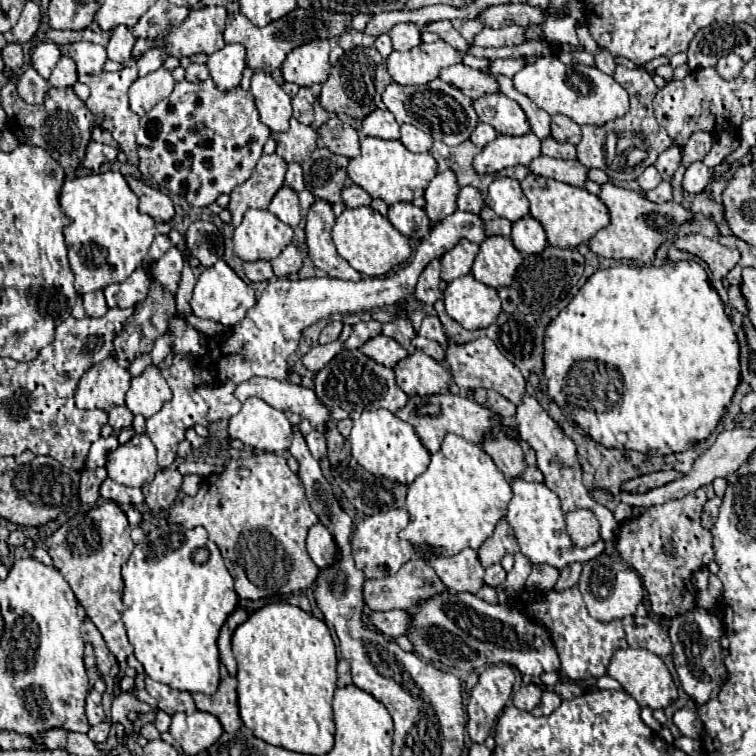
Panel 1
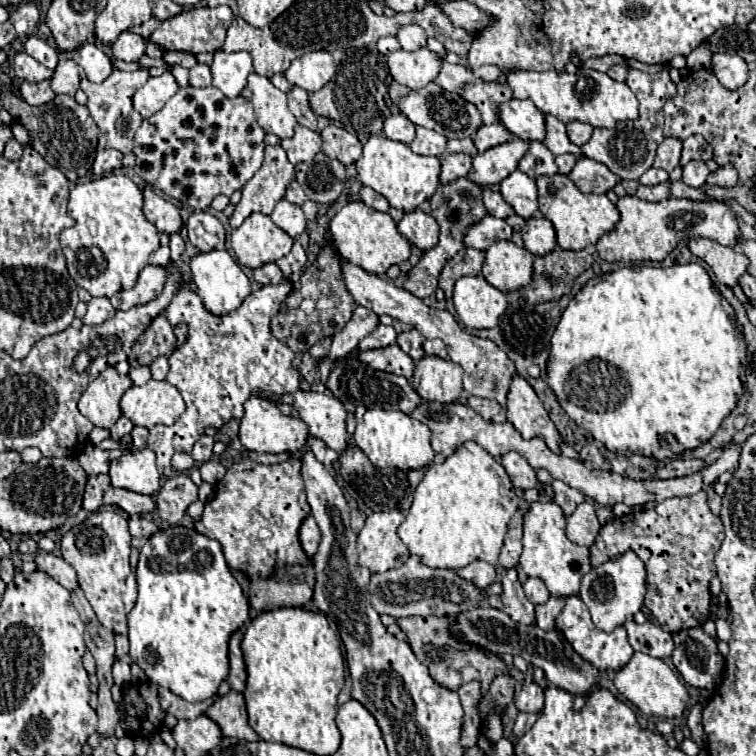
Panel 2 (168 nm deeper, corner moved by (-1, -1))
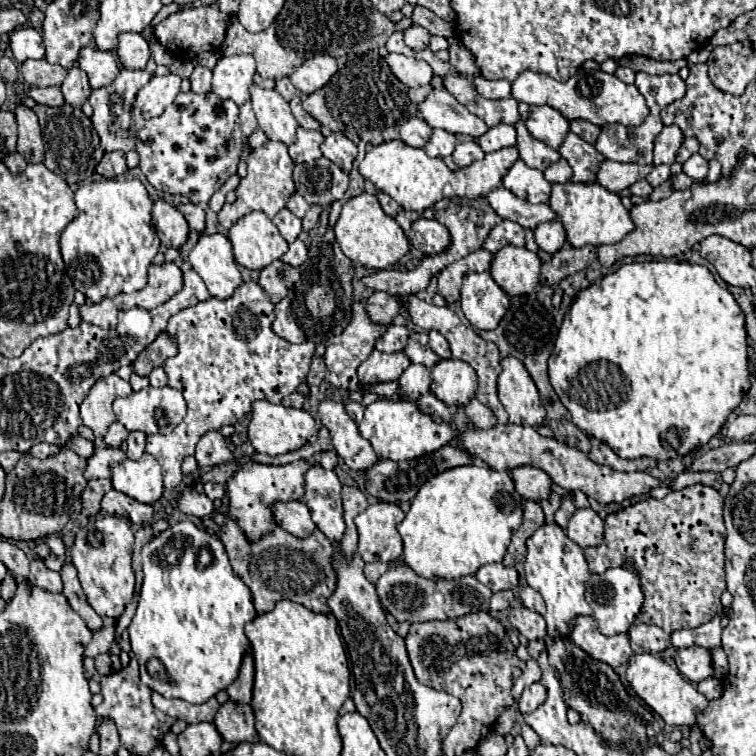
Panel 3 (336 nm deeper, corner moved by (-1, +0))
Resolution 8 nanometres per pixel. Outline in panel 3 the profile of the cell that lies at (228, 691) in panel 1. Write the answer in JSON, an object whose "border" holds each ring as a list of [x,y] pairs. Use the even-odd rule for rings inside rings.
{"border":[[[228,700],[214,716],[214,724],[226,742],[258,742],[254,728],[254,714],[250,704],[238,704]]]}

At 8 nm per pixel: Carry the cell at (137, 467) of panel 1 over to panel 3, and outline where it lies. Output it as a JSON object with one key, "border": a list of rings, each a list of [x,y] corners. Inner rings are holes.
{"border":[[[144,454],[138,460],[126,460],[114,466],[112,484],[118,492],[124,492],[130,498],[144,504],[154,504],[164,490],[160,464],[150,454]]]}

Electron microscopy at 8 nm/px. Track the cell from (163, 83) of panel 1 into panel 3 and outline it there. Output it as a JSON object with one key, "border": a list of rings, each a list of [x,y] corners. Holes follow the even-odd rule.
{"border":[[[176,74],[152,76],[150,82],[136,94],[136,104],[140,106],[144,118],[148,120],[160,116],[164,108],[174,102],[178,92],[180,92],[180,76]]]}

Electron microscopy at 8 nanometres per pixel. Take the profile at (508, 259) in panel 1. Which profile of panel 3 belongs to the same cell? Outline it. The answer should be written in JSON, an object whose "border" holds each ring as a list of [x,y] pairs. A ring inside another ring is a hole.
{"border":[[[504,246],[494,254],[490,274],[494,282],[508,294],[528,294],[540,284],[540,258],[518,246]]]}

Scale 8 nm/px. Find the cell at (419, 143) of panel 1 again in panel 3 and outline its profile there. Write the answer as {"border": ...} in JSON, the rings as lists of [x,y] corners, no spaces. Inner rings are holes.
{"border":[[[434,128],[432,136],[428,138],[428,142],[424,146],[424,152],[432,158],[446,158],[454,152],[454,148],[456,148],[456,136],[446,130]]]}

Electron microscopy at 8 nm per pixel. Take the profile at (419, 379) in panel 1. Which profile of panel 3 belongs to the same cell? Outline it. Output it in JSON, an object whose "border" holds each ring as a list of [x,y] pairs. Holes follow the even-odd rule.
{"border":[[[440,360],[430,368],[430,392],[446,406],[464,406],[474,398],[476,372],[462,360]]]}

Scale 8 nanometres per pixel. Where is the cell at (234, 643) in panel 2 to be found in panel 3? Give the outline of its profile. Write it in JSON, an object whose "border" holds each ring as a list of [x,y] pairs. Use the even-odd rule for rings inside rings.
{"border":[[[248,650],[244,654],[244,658],[242,658],[242,666],[240,666],[238,678],[228,686],[226,692],[228,692],[232,702],[248,704],[252,700],[252,684],[254,684],[254,662],[252,662],[252,654]]]}

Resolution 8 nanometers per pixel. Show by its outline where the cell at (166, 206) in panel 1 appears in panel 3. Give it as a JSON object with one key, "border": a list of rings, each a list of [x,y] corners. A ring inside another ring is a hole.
{"border":[[[156,200],[152,208],[152,222],[156,226],[156,232],[160,240],[166,246],[182,246],[188,238],[188,224],[184,216],[168,202]]]}

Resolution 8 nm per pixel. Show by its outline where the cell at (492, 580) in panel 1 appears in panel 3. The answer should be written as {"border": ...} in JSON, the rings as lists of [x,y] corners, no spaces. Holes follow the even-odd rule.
{"border":[[[484,464],[456,466],[430,478],[414,496],[404,522],[398,524],[398,532],[404,540],[402,560],[424,578],[462,578],[474,574],[484,564],[502,562],[510,536],[520,522],[522,496],[514,490],[514,482],[506,470],[498,472]]]}

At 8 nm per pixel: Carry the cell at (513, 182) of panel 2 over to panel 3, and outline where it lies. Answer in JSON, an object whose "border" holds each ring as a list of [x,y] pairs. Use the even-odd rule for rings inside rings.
{"border":[[[522,160],[514,162],[514,166],[504,176],[502,184],[514,196],[528,200],[532,204],[542,204],[542,202],[548,202],[550,198],[550,182],[546,182],[540,170],[528,168]]]}

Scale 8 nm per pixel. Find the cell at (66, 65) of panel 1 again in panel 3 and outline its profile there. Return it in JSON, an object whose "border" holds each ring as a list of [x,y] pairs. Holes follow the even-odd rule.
{"border":[[[76,64],[68,70],[66,80],[62,82],[62,94],[64,94],[64,100],[72,106],[82,106],[82,102],[90,96],[90,84],[88,84],[86,72]]]}

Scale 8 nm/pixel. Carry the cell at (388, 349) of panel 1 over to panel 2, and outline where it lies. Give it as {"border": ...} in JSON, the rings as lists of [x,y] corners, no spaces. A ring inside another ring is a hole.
{"border":[[[398,345],[384,347],[384,349],[374,349],[374,351],[362,351],[358,355],[358,359],[362,363],[370,365],[372,369],[394,373],[394,375],[402,375],[406,379],[412,377],[412,371],[416,367],[412,357],[406,355]]]}

